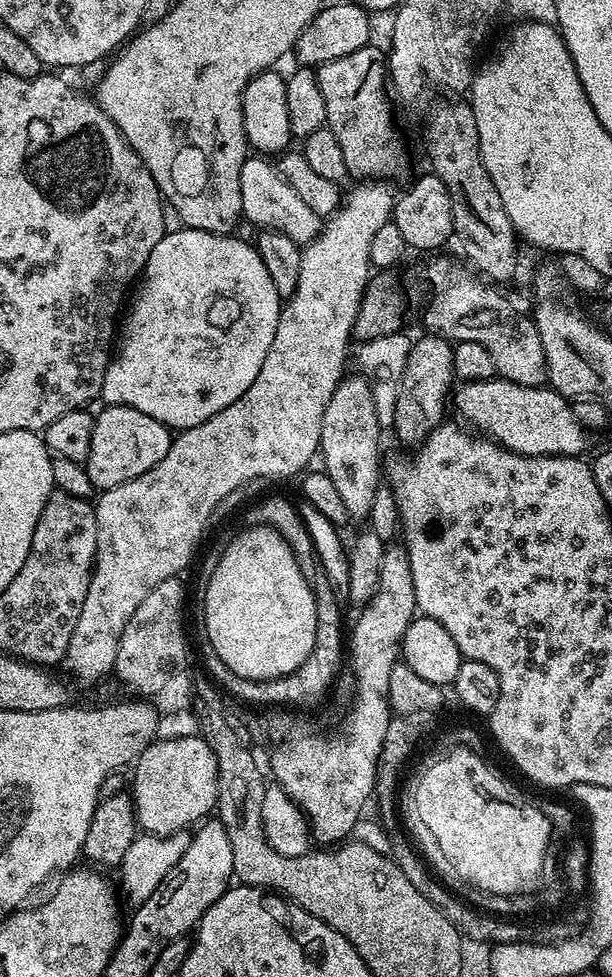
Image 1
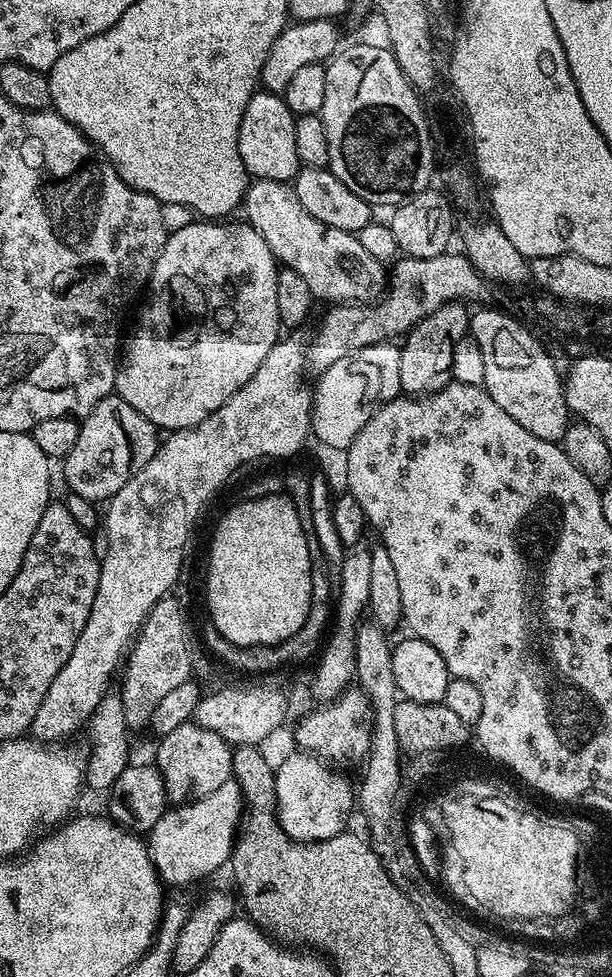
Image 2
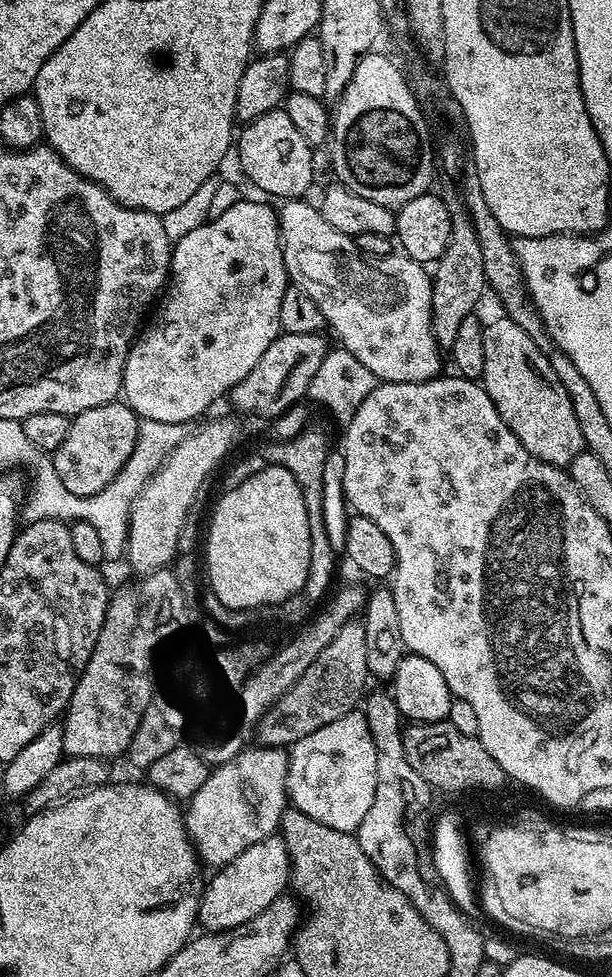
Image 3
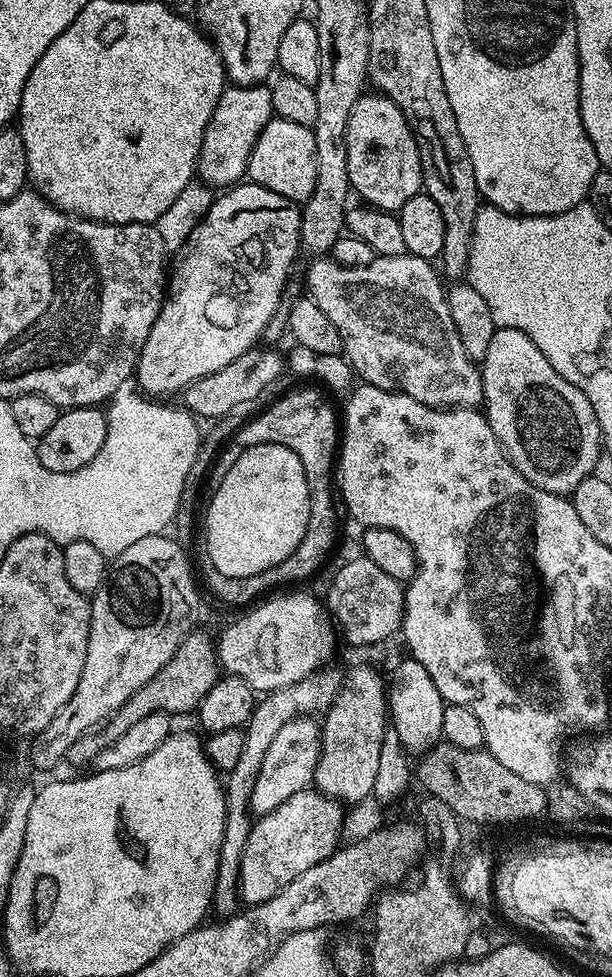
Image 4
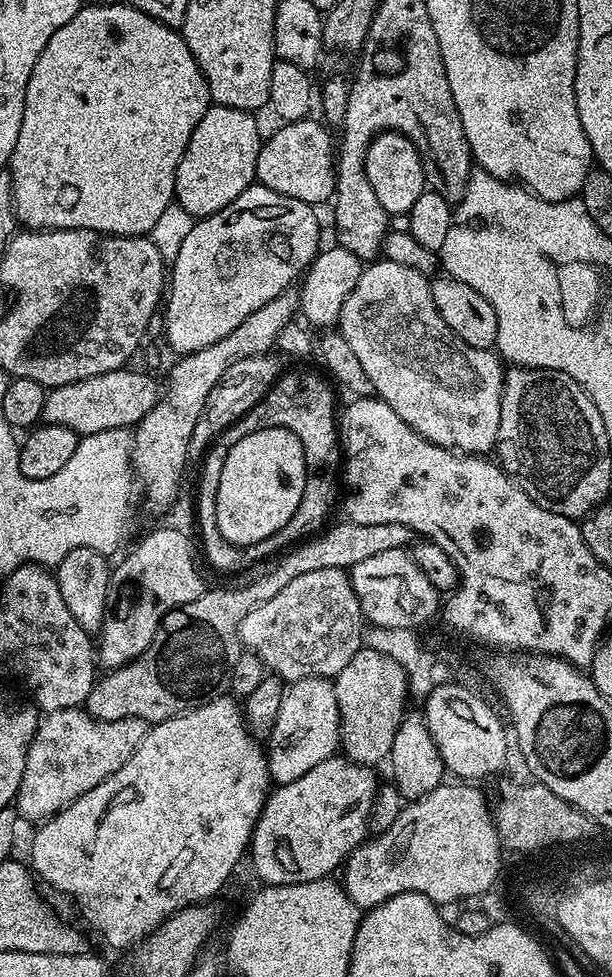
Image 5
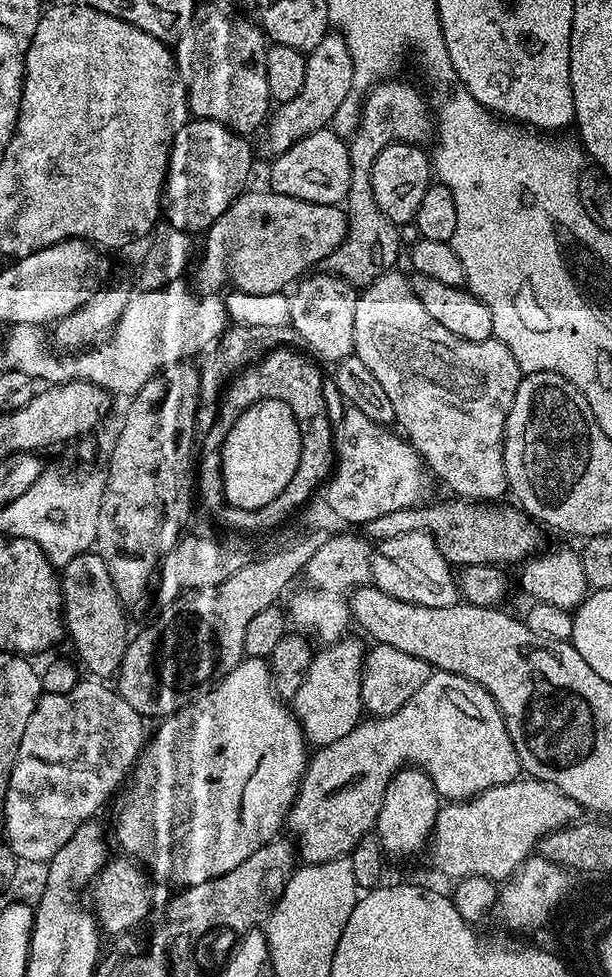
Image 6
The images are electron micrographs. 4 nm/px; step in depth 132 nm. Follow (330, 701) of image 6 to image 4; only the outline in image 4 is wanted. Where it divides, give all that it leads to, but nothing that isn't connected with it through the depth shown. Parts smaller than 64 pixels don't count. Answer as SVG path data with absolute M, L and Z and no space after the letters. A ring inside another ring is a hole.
M297 718L286 722L286 726L278 730L274 742L270 742L270 750L266 750L266 758L262 758L262 770L258 770L252 791L252 811L257 817L266 815L270 810L278 810L286 798L305 791L313 783L320 757L322 728L312 720L315 719Z

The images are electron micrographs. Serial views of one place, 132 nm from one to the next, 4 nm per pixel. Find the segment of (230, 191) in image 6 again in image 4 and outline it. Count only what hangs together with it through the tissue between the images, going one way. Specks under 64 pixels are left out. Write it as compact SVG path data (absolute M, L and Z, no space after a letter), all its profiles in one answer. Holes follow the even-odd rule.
M267 83L245 88L225 87L222 95L216 98L214 114L200 138L200 157L194 161L195 175L213 190L224 190L243 181L254 142L258 142L262 130L273 118L272 89Z

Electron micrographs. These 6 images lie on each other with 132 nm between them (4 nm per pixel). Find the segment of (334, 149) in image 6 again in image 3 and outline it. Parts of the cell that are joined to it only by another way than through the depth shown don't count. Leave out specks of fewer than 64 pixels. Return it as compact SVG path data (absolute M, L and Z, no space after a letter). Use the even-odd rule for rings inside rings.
M283 107L271 108L269 112L263 112L261 116L247 121L244 128L238 132L238 148L240 144L240 168L244 171L244 176L257 188L265 197L280 196L281 201L295 200L305 195L304 191L312 184L314 173L312 162L314 159L314 148L294 130L294 122L285 114Z

